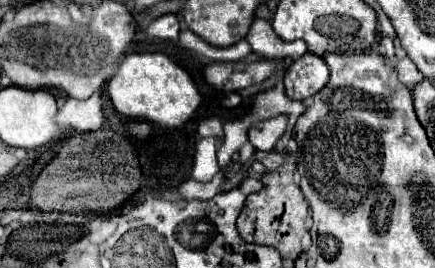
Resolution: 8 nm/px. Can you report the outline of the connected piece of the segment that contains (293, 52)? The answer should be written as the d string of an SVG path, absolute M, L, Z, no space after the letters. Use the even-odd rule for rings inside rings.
M254 19L246 39L252 45L254 53L269 59L290 57L295 61L308 51L306 41L302 41L302 39L292 41L292 43L284 43L282 39L278 39L278 35L270 27L270 23L264 19Z

